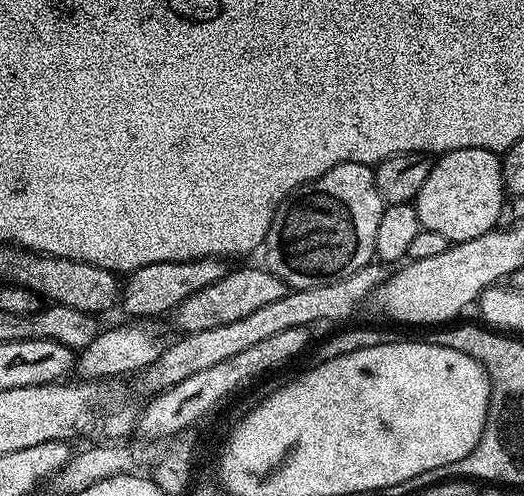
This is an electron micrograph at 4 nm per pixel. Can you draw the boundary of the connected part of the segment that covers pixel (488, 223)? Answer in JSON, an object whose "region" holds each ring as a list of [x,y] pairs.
{"region":[[[466,148],[442,153],[432,163],[429,178],[425,178],[425,186],[421,186],[413,203],[422,227],[437,230],[437,234],[460,244],[496,228],[504,199],[500,153]]]}

